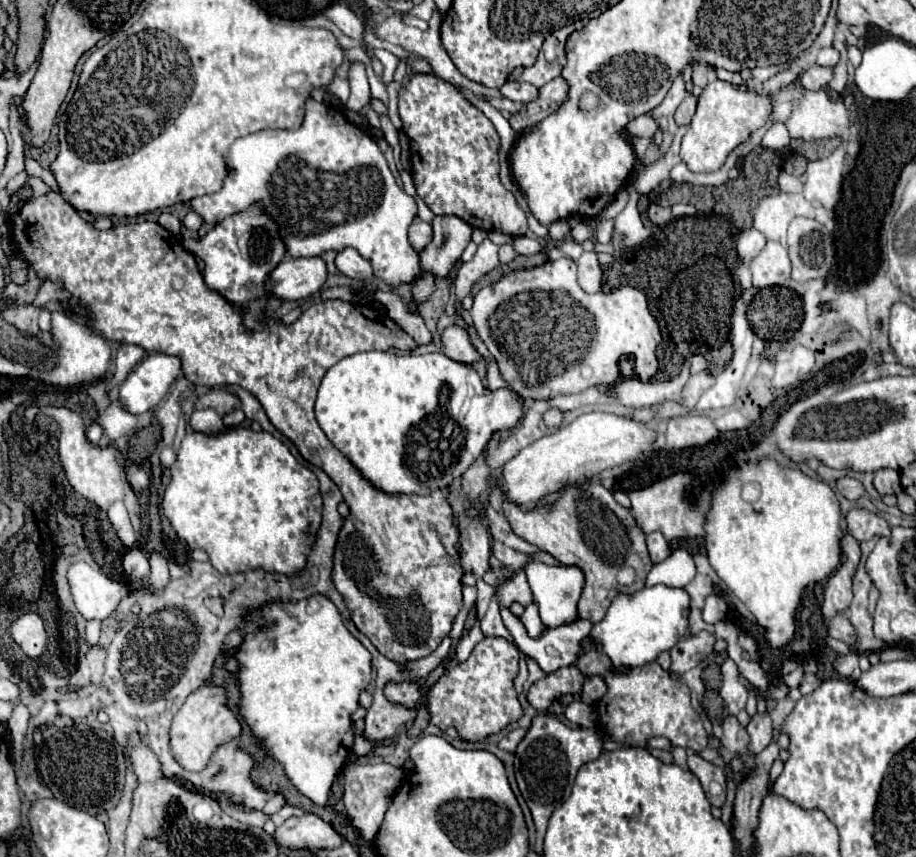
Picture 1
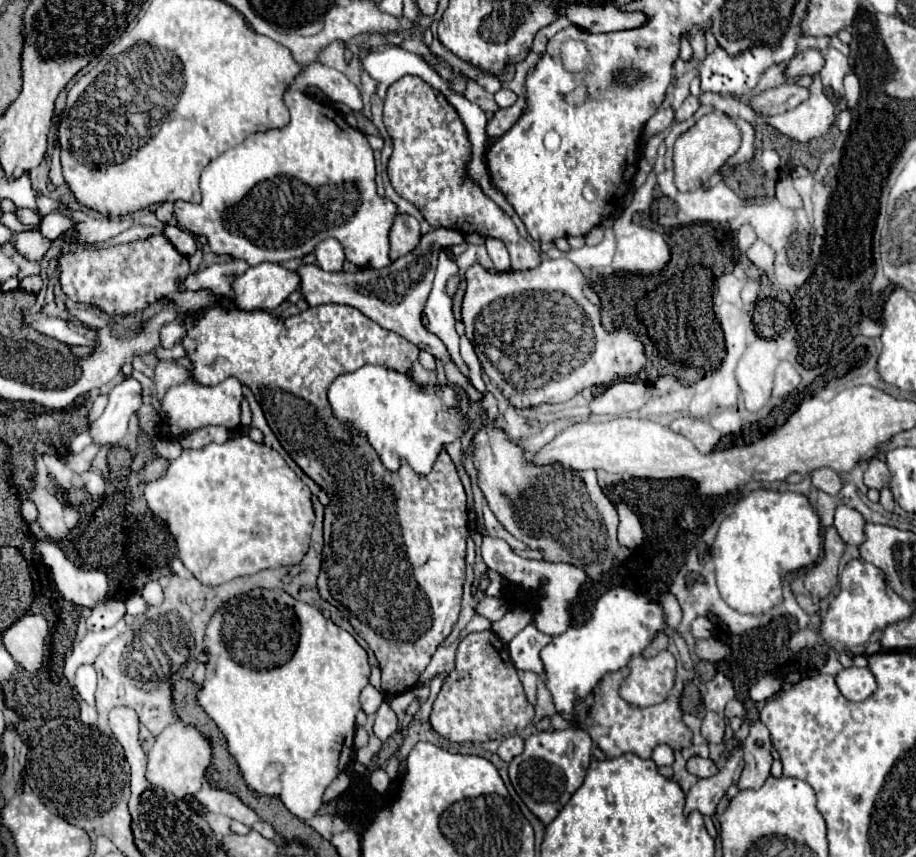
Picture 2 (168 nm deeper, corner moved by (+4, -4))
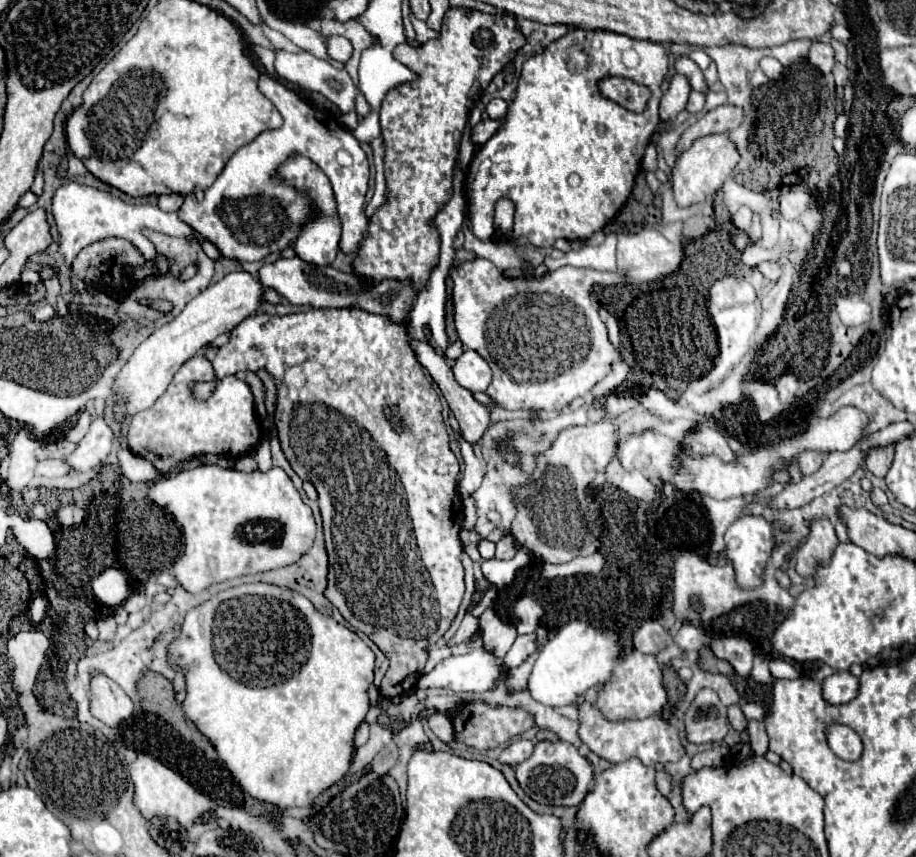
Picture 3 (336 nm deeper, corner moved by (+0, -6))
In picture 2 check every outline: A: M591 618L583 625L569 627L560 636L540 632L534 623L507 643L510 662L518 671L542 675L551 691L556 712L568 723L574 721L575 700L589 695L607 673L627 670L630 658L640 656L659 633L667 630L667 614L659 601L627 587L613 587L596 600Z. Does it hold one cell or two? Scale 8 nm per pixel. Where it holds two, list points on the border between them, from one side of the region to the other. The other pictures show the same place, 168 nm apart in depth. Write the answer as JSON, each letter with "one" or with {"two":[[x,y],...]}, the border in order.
{"A":{"two":[[553,636],[551,641],[539,653],[543,664],[543,675]]}}

